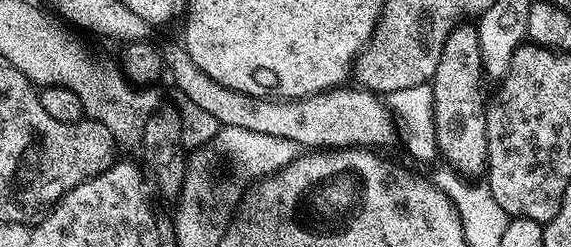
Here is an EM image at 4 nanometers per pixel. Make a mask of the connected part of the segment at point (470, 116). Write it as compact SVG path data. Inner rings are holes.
M461 21L450 29L446 45L442 45L438 69L431 81L439 154L448 158L445 159L447 166L466 173L483 172L488 161L488 116L483 91L486 76L482 65L482 45L478 45L476 28L475 22Z

